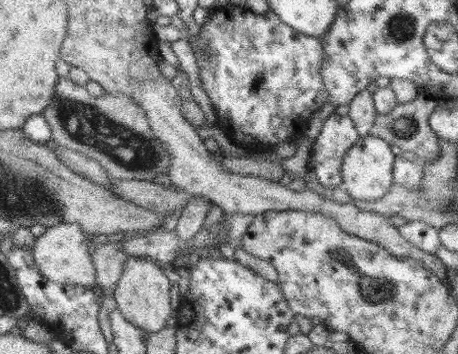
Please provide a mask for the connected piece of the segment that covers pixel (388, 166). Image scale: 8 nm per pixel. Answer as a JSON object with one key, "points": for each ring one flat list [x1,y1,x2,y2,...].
{"points":[[370,134,360,136,358,141,352,145,352,149,346,153,342,161,342,182,344,189,356,200,374,202,378,201,388,193,393,185,394,161,397,157,392,153,391,146]]}

